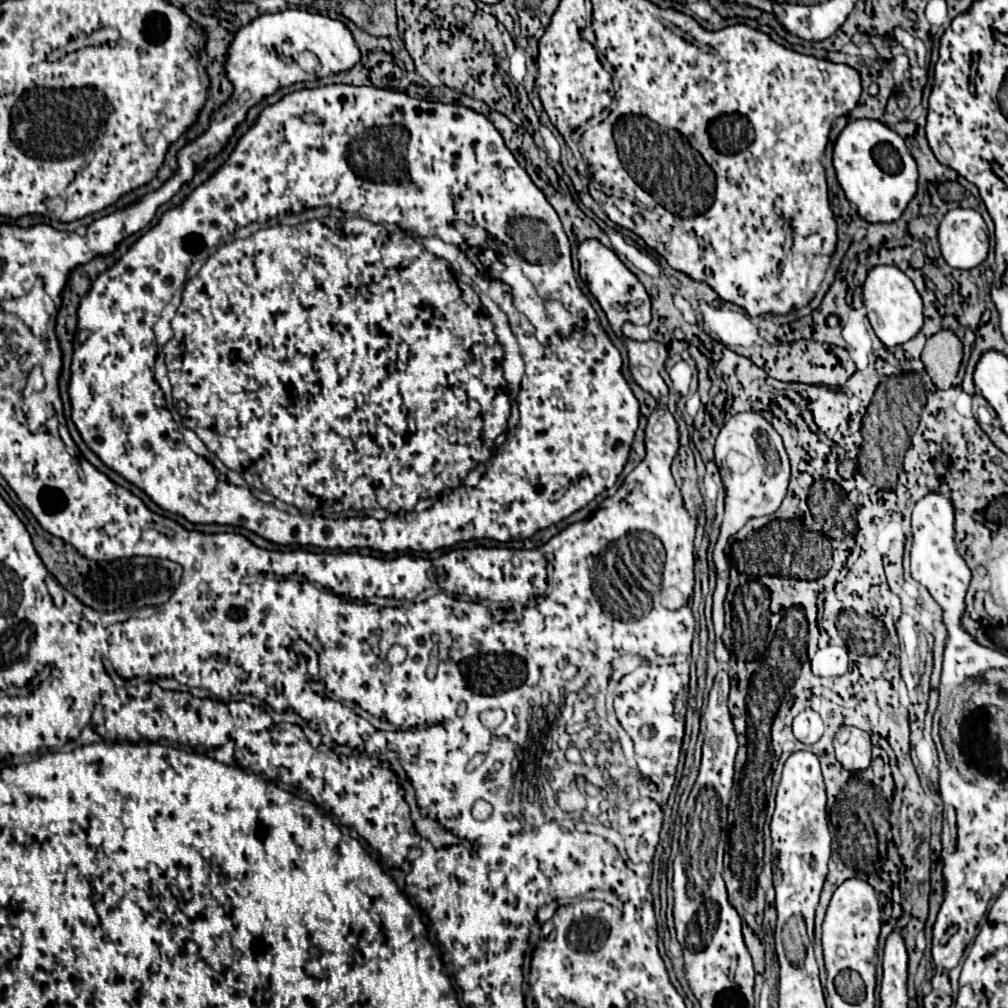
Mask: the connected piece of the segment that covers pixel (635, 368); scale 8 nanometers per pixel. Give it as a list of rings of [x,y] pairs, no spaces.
[[[624,340],[624,344],[628,348],[628,362],[630,362],[630,372],[634,380],[646,392],[652,392],[652,396],[660,396],[668,392],[668,386],[658,372],[658,370],[664,370],[666,366],[668,348],[654,340],[648,340],[648,342]]]

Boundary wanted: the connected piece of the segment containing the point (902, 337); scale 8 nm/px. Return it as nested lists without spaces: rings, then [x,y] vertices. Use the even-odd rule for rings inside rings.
[[[896,266],[872,268],[864,282],[864,294],[866,294],[866,310],[868,310],[866,316],[884,346],[900,346],[920,332],[924,324],[922,298],[914,288],[912,280],[900,268]]]

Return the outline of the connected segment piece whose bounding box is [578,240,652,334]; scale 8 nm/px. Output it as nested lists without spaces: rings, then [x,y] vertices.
[[[584,240],[578,248],[578,260],[580,260],[580,276],[586,278],[586,284],[600,302],[602,310],[608,316],[610,326],[616,334],[622,334],[622,324],[632,322],[636,326],[648,326],[652,320],[650,314],[650,296],[640,284],[640,280],[622,264],[622,260],[606,248],[600,240]]]

